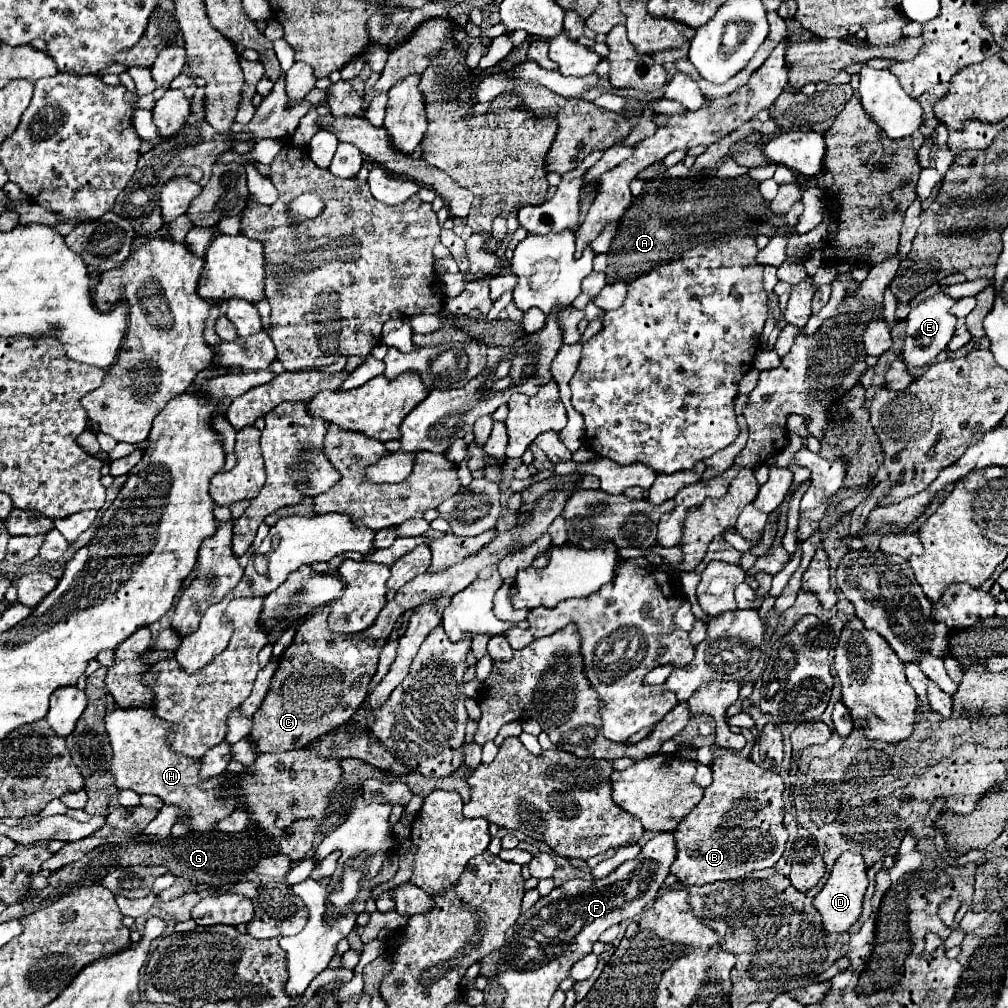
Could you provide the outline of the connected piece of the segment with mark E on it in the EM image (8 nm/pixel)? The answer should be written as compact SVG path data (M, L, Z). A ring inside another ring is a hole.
M938 293L934 297L928 297L926 301L918 303L916 307L912 307L910 315L906 317L906 337L904 337L904 347L902 347L902 361L908 369L916 369L916 367L924 367L930 365L930 361L946 349L948 341L954 335L954 325L956 325L956 317L950 313L950 307L956 301L946 297L944 293Z

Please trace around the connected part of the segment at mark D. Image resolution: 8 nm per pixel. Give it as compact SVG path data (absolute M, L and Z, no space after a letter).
M848 851L842 853L836 859L836 863L834 863L834 867L826 879L826 885L814 897L814 907L822 915L824 929L828 929L832 933L846 931L862 913L862 897L866 893L866 887L868 887L868 877L866 877L866 865L864 865L862 855L848 853Z

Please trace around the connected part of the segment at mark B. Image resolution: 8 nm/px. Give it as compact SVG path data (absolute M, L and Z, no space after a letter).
M724 755L712 763L712 783L706 787L702 801L680 821L674 829L676 861L670 865L670 873L684 885L706 885L718 879L740 879L750 871L772 867L784 853L788 831L782 823L784 817L784 783L774 771L766 771L752 763L748 757Z

